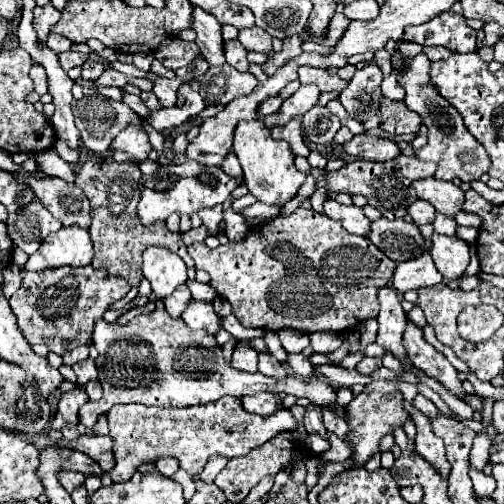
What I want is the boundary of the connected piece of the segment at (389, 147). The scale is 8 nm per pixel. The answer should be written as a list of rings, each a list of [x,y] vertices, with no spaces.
[[[358,134],[352,140],[348,140],[344,144],[344,150],[354,156],[354,158],[362,158],[362,160],[376,160],[376,162],[384,162],[384,160],[392,160],[396,156],[400,156],[400,148],[396,142],[388,140],[388,138],[376,138],[376,136],[368,136],[368,134]]]

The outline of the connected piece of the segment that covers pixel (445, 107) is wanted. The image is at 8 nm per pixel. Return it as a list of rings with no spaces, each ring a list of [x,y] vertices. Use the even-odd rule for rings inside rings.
[[[394,50],[390,60],[396,70],[398,84],[406,92],[406,96],[404,96],[406,106],[410,110],[418,112],[422,122],[428,128],[428,144],[424,148],[416,150],[416,158],[436,162],[438,170],[434,176],[438,180],[454,180],[454,178],[458,178],[462,182],[480,180],[480,176],[490,166],[488,152],[484,150],[484,146],[480,146],[480,142],[476,142],[476,138],[472,138],[472,134],[468,132],[468,128],[464,126],[464,122],[460,118],[460,112],[450,102],[444,102],[444,98],[440,98],[438,90],[434,90],[434,86],[428,84],[428,68],[432,64],[430,58],[424,52],[416,54],[416,58],[412,58],[412,62],[408,62],[408,70],[404,70],[404,58],[400,58],[398,50]]]

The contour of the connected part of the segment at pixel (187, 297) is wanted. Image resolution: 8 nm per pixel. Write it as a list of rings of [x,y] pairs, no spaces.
[[[184,284],[184,286],[180,286],[174,294],[170,294],[168,298],[164,298],[164,306],[166,306],[166,310],[168,310],[168,314],[170,314],[172,318],[180,318],[190,300],[192,300],[192,294],[190,294],[188,286]]]

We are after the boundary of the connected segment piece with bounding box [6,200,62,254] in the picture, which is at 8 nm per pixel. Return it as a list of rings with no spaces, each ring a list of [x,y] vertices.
[[[30,202],[26,208],[8,214],[8,232],[16,248],[26,254],[34,254],[40,244],[48,238],[48,234],[62,228],[62,224],[44,210],[42,202]]]

